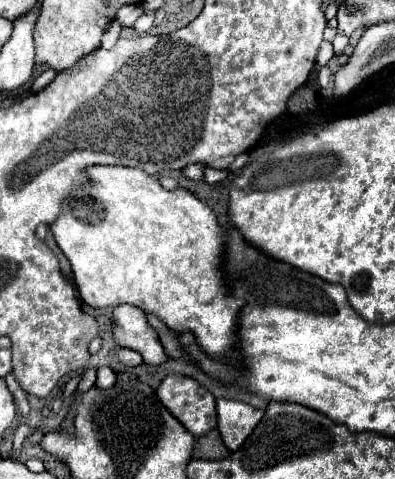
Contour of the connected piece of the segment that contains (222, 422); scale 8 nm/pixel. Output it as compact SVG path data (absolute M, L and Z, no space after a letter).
M217 400L217 428L223 436L225 446L235 452L253 428L263 418L263 410L257 410L237 400Z

